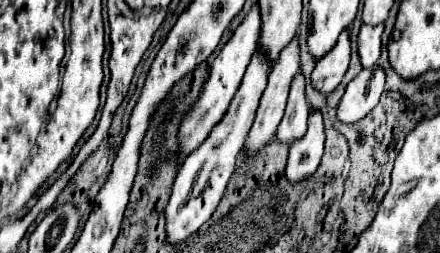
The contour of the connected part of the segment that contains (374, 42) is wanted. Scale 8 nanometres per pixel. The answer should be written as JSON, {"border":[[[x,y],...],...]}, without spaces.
{"border":[[[362,26],[358,34],[358,54],[364,68],[372,68],[380,58],[380,40],[384,26]]]}

